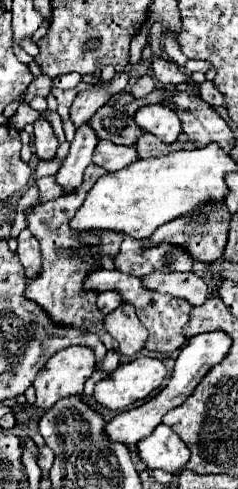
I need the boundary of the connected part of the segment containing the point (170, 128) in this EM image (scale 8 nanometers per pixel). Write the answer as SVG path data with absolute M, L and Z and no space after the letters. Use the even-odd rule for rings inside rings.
M151 104L139 108L135 114L135 122L141 130L157 136L165 144L177 142L177 136L181 134L179 116L173 108L165 104Z

